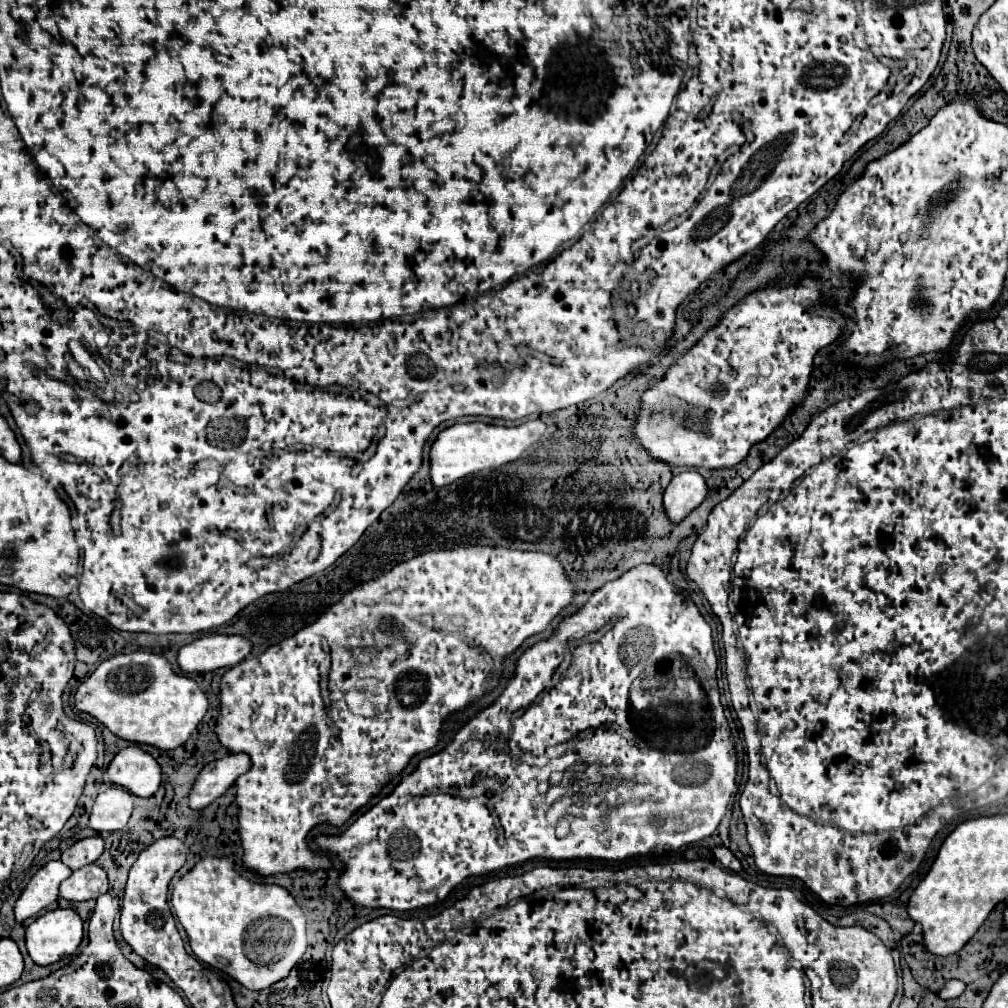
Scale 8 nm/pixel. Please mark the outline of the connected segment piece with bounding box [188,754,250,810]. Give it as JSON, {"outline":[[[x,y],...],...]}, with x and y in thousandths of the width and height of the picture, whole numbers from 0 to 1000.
{"outline":[[[226,748],[220,754],[208,756],[194,772],[187,800],[190,804],[200,804],[218,792],[236,770],[248,764],[248,752],[244,748]]]}

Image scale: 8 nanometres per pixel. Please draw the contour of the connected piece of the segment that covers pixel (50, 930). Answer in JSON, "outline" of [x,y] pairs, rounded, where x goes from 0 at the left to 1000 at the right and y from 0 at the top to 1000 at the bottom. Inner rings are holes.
{"outline":[[[50,903],[26,921],[26,940],[38,958],[50,958],[75,944],[81,935],[81,911],[71,903]]]}

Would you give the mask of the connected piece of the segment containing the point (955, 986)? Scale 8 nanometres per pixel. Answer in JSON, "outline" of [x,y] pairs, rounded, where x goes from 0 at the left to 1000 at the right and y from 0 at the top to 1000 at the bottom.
{"outline":[[[942,972],[940,976],[937,976],[929,986],[935,988],[935,992],[942,992],[942,990],[950,990],[956,984],[958,976],[952,972]]]}

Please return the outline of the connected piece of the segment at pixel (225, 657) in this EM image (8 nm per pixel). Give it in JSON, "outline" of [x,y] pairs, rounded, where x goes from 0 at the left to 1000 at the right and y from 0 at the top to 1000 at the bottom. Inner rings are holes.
{"outline":[[[202,631],[179,643],[177,661],[185,669],[230,663],[238,659],[248,645],[250,639],[238,631]]]}

